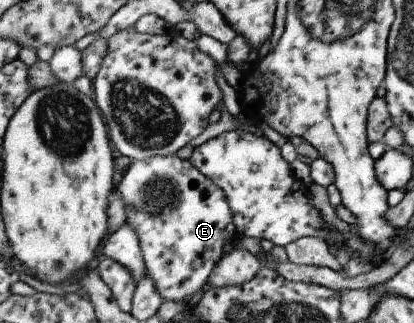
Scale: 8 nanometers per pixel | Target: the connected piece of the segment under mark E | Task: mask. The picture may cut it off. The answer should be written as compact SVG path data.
M159 155L144 161L132 161L117 190L126 202L127 224L136 230L140 238L145 266L152 280L156 280L158 292L164 296L164 300L189 303L190 298L196 296L204 288L204 284L209 283L216 264L225 254L224 248L228 242L226 238L238 235L231 204L224 190L196 169L190 159L182 160L175 155Z

